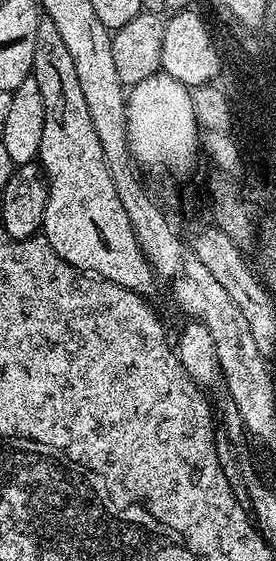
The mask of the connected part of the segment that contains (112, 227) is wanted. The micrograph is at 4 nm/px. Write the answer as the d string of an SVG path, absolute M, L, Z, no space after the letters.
M47 17L41 18L38 25L38 41L34 45L31 74L38 81L38 89L42 89L42 105L46 105L46 121L42 125L42 145L38 156L39 165L44 170L44 176L48 178L48 200L42 237L52 246L54 253L58 253L58 257L62 257L62 261L72 267L147 296L152 283L154 284L151 265L143 250L139 248L134 225L130 223L126 209L118 201L117 190L114 189L109 170L105 166L102 142L95 133L94 123L78 83L73 58L70 57L54 21Z

